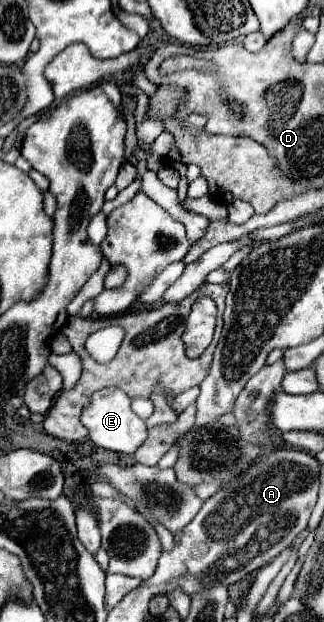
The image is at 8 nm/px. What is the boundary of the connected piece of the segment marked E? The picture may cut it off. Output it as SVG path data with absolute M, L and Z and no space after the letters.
M119 387L95 391L81 413L81 423L89 431L89 439L103 449L119 453L135 453L147 437L147 425L131 411L131 397Z

